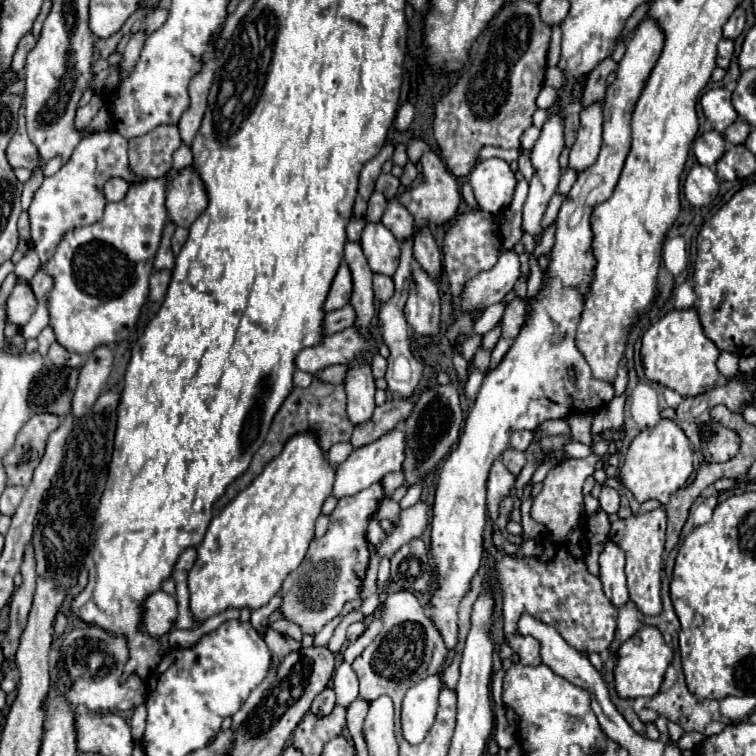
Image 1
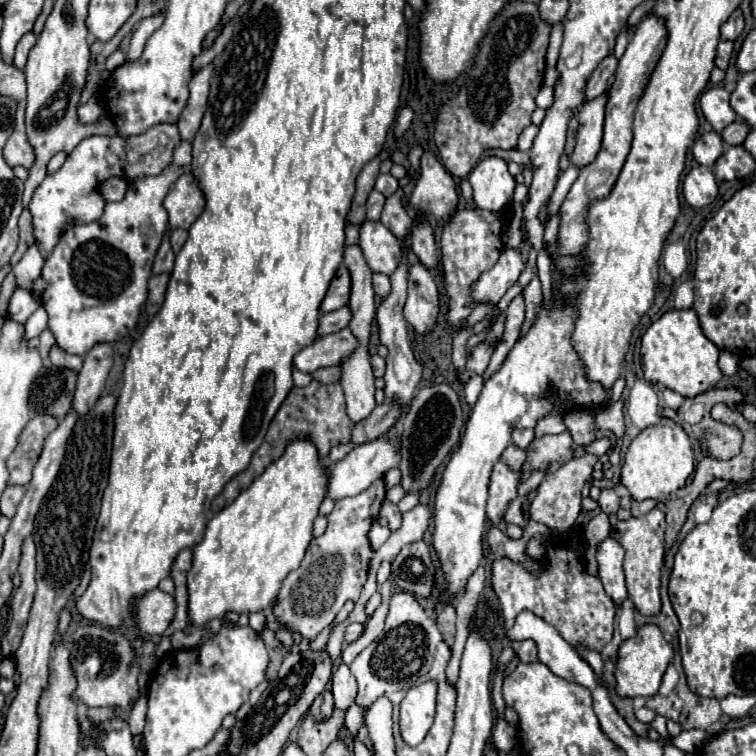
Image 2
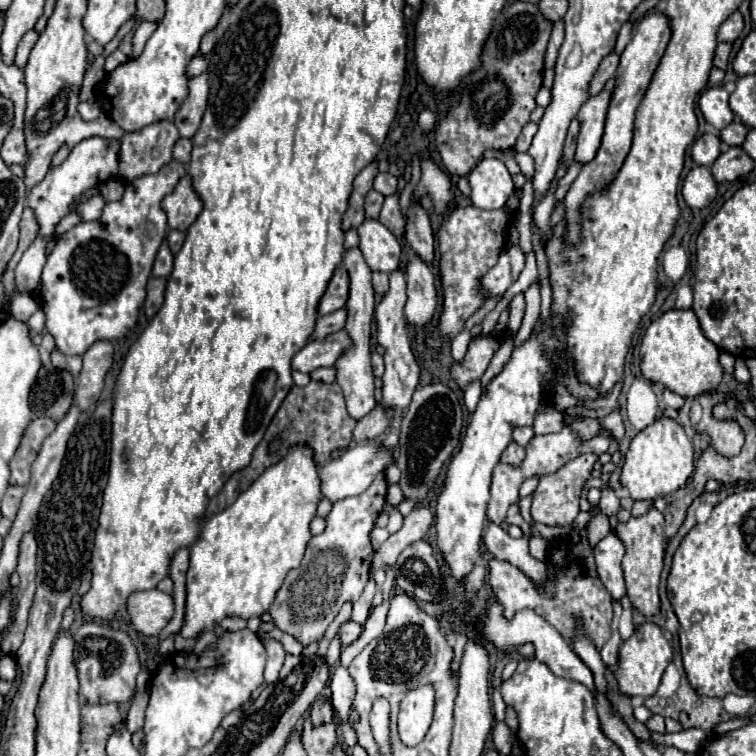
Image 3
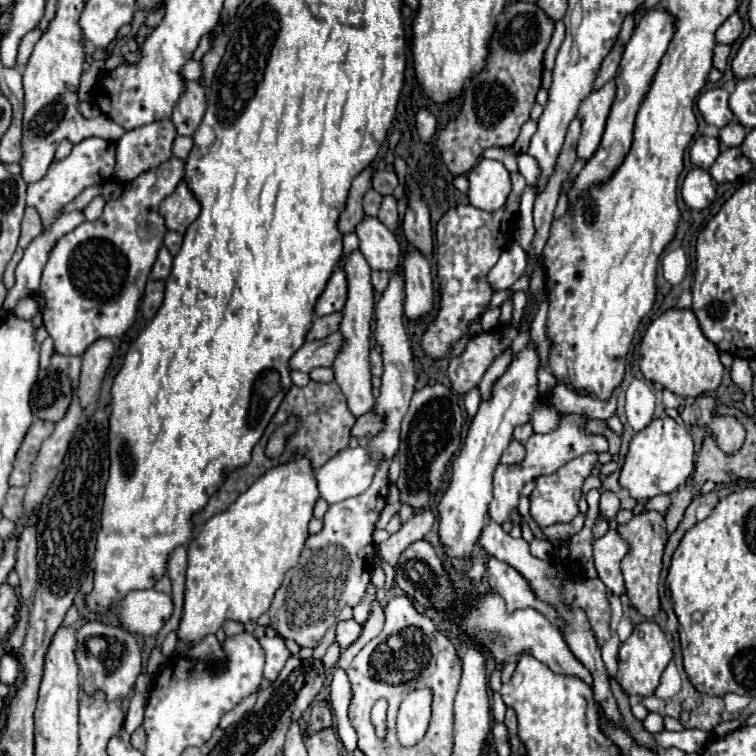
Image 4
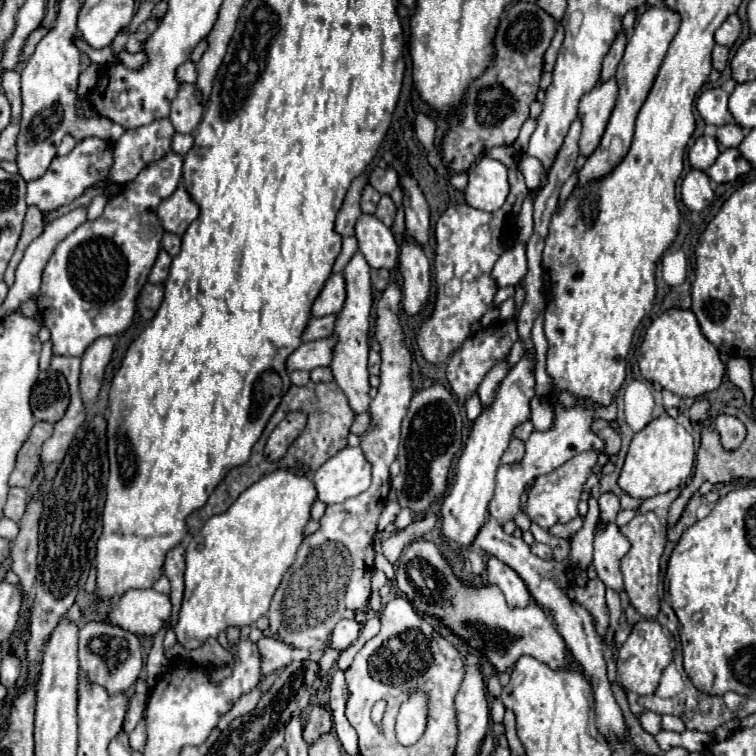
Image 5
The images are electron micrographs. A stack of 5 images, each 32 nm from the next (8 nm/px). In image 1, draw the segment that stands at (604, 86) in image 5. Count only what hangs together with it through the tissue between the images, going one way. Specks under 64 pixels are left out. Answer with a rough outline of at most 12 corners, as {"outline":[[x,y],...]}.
{"outline":[[602,102],[584,106],[570,168],[582,172],[602,146]]}

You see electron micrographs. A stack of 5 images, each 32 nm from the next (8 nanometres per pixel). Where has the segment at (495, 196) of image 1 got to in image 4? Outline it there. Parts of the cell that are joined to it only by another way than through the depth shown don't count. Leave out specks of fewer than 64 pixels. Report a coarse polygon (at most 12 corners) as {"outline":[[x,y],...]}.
{"outline":[[482,158],[468,172],[468,202],[494,212],[510,194],[510,174]]}

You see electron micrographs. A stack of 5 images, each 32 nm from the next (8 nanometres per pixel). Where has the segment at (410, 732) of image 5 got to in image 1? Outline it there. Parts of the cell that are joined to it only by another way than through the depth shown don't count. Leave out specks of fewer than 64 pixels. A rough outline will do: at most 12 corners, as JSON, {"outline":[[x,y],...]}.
{"outline":[[428,676],[402,700],[402,736],[422,742],[442,680]]}

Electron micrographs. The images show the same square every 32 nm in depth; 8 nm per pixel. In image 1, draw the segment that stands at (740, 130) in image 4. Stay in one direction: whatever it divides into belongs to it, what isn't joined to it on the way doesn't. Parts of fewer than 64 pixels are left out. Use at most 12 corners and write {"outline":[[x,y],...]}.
{"outline":[[736,120],[724,130],[724,140],[744,144],[750,124]]}

